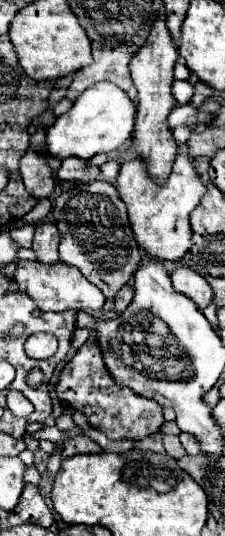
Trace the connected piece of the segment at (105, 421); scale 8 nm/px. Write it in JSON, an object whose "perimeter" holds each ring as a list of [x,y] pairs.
{"perimeter":[[[91,335],[87,343],[75,353],[75,357],[63,367],[55,391],[59,399],[85,413],[91,427],[103,431],[109,439],[143,439],[151,433],[157,433],[165,421],[161,407],[155,401],[135,395],[129,387],[115,383],[111,375],[107,375],[95,335]]]}

